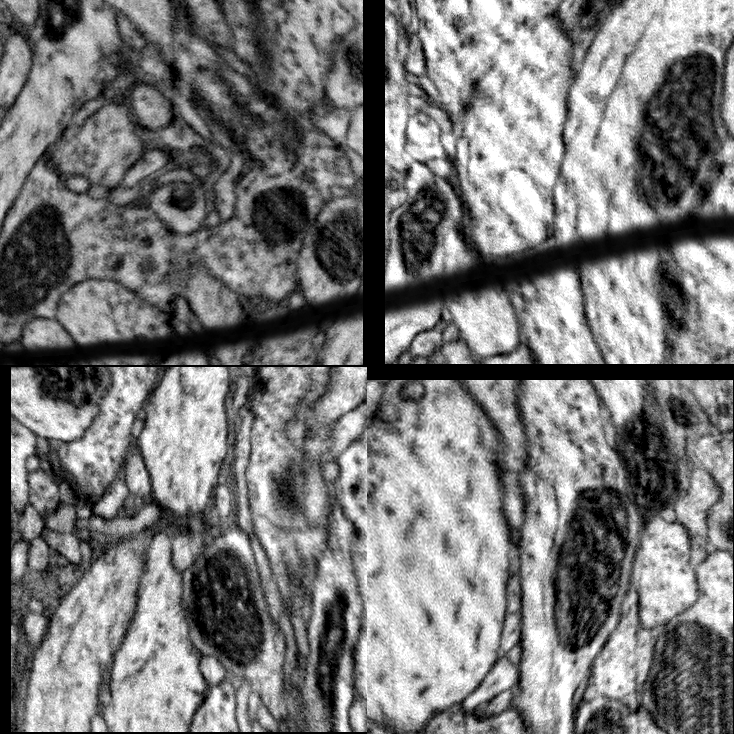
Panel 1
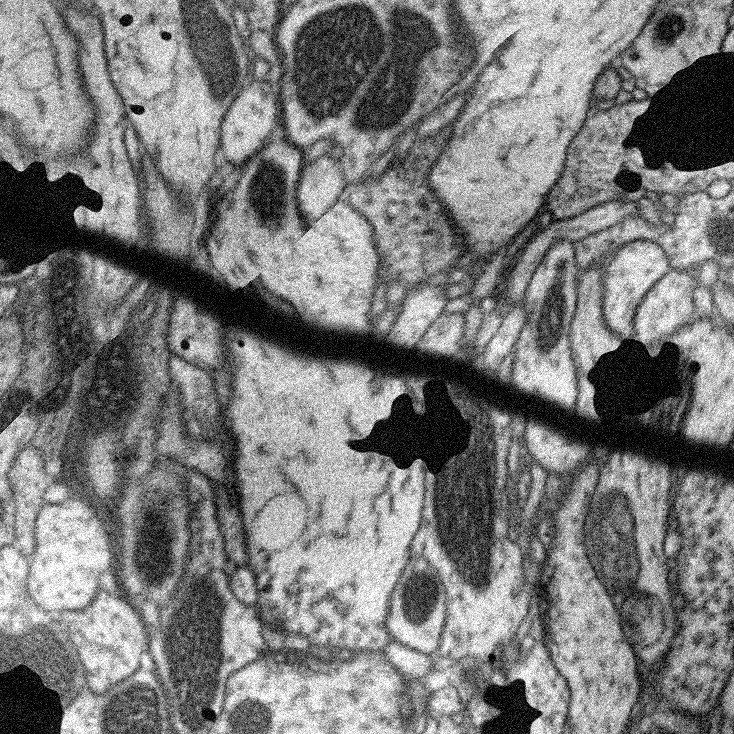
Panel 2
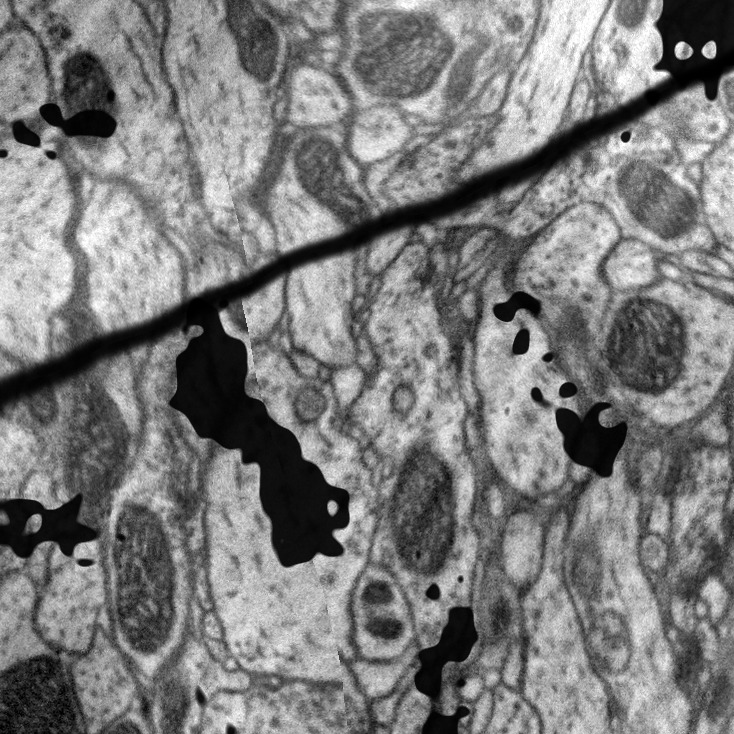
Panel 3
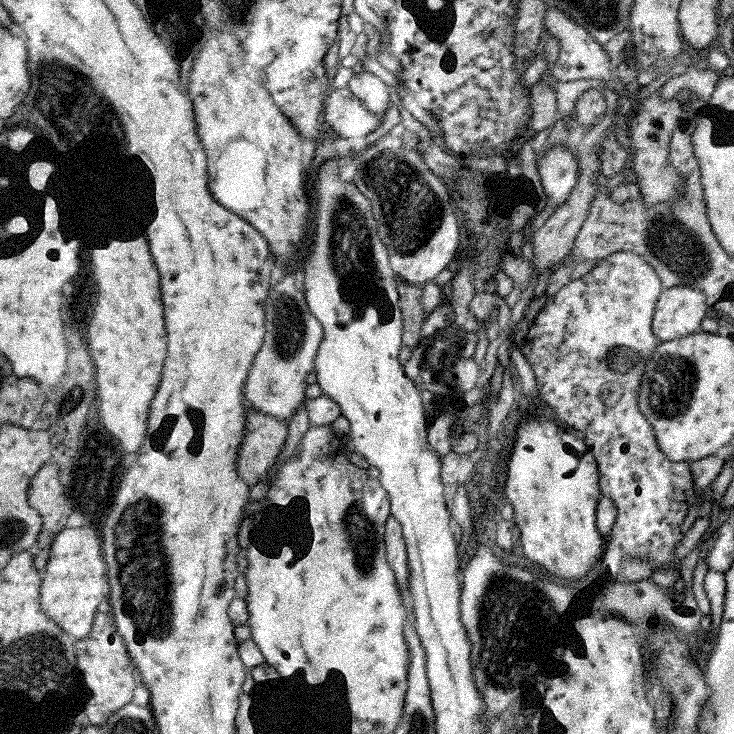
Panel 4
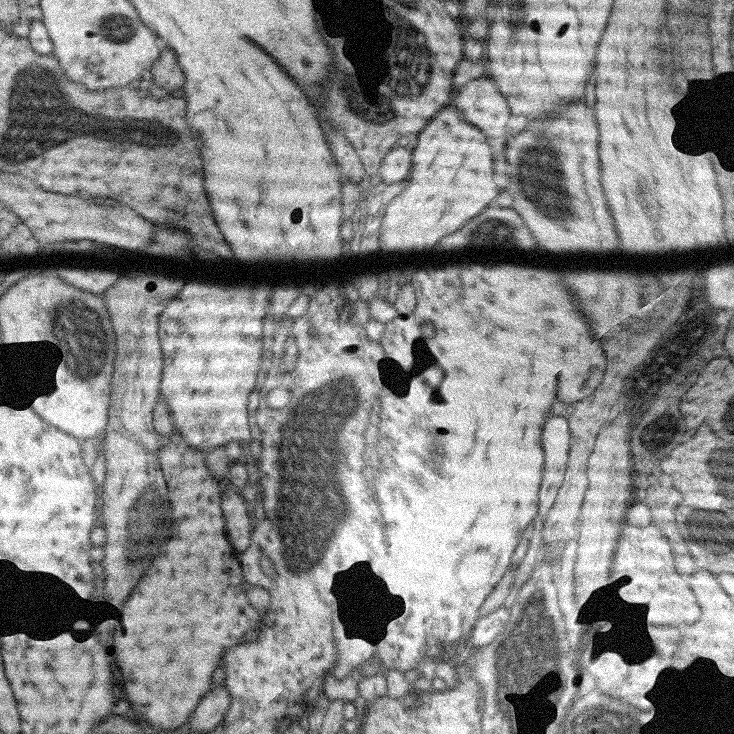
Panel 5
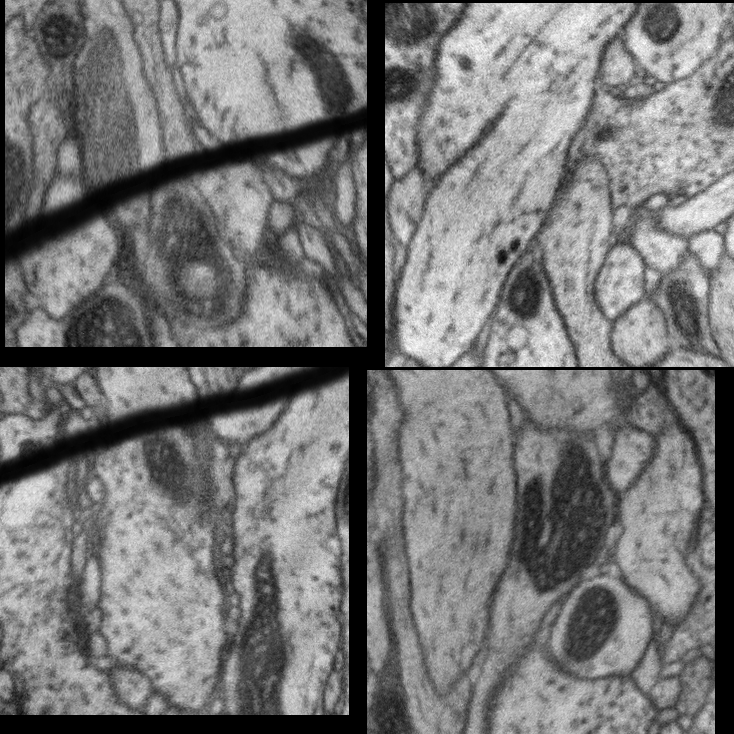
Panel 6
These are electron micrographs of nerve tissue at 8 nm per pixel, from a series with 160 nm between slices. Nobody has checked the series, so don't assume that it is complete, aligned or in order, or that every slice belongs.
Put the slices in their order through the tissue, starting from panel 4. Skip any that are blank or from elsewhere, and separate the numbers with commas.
4, 1, 3, 2, 5, 6

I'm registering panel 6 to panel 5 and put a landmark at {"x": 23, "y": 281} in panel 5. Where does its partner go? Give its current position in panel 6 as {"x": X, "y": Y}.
{"x": 719, "y": 351}

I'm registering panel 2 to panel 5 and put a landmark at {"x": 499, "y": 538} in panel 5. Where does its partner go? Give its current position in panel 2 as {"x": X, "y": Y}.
{"x": 258, "y": 488}

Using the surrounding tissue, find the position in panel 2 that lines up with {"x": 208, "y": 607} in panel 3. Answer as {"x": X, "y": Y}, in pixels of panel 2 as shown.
{"x": 244, "y": 565}

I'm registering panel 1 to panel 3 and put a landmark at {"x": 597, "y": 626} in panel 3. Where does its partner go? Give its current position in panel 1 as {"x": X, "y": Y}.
{"x": 127, "y": 613}

